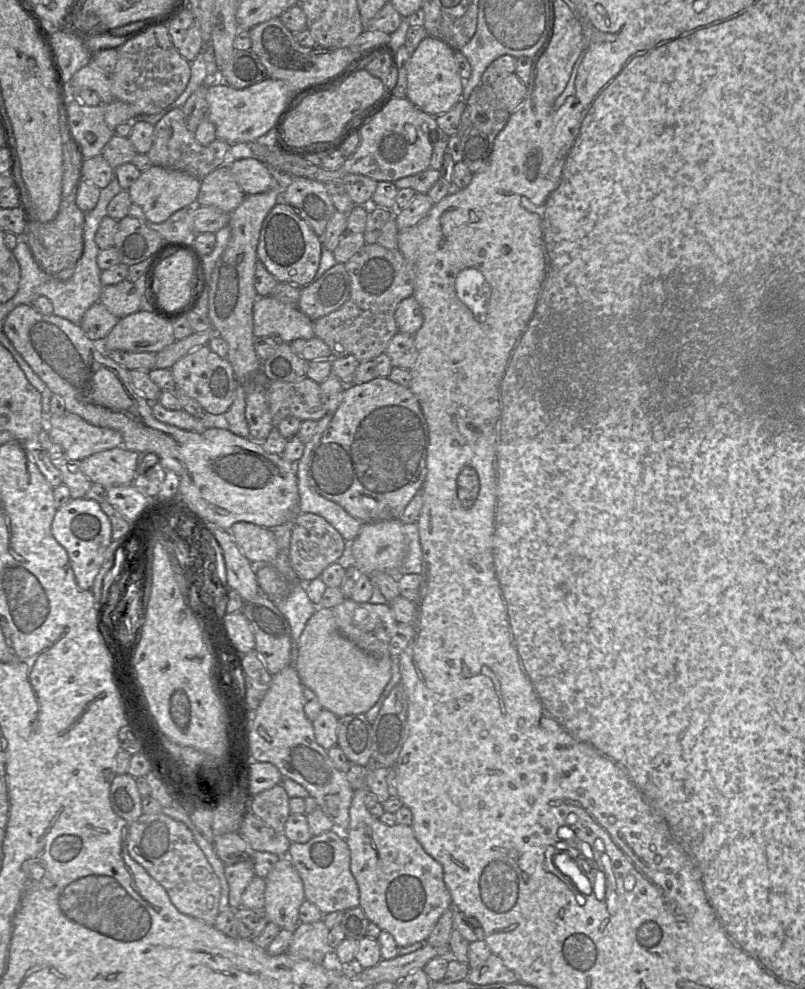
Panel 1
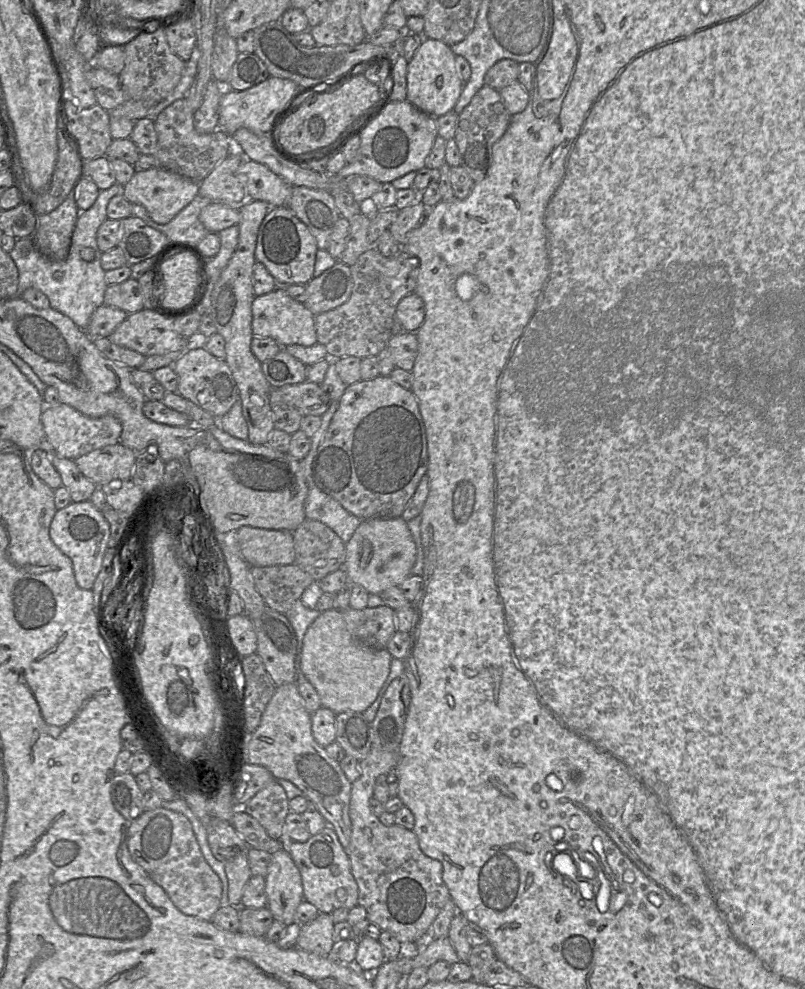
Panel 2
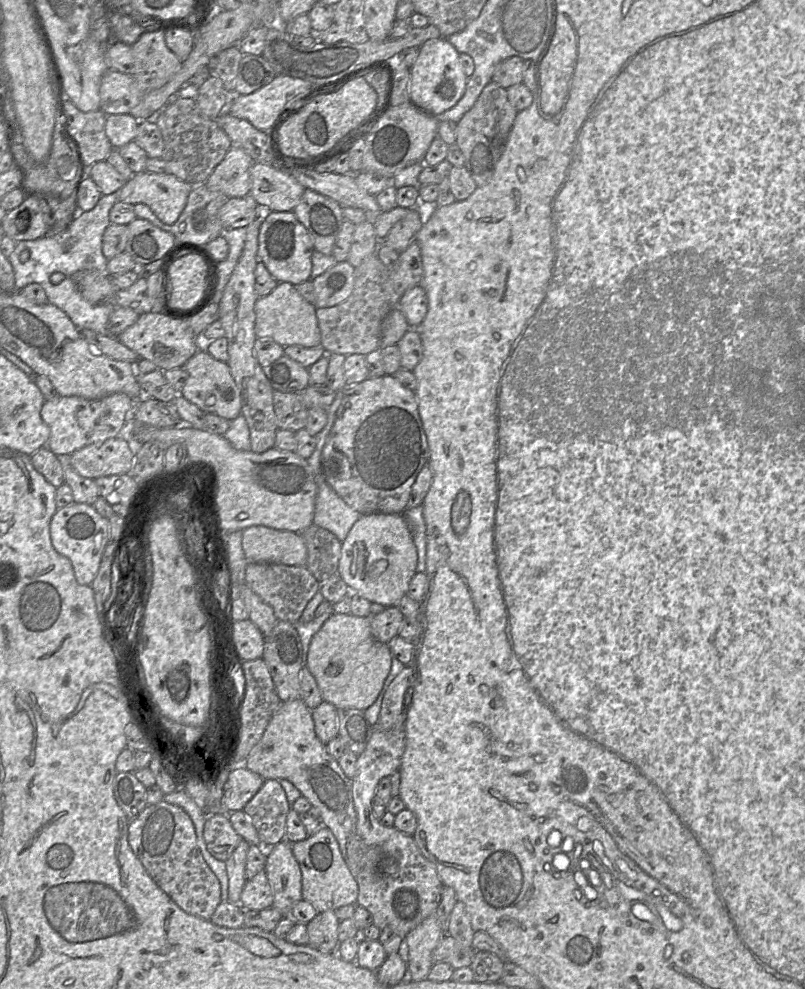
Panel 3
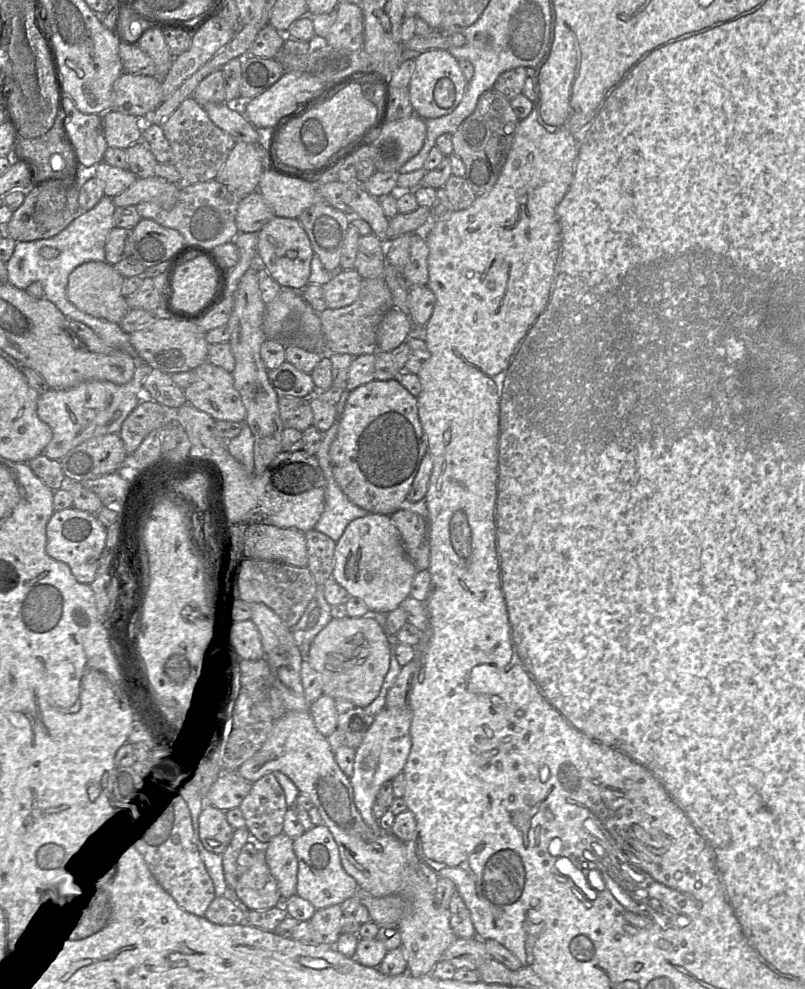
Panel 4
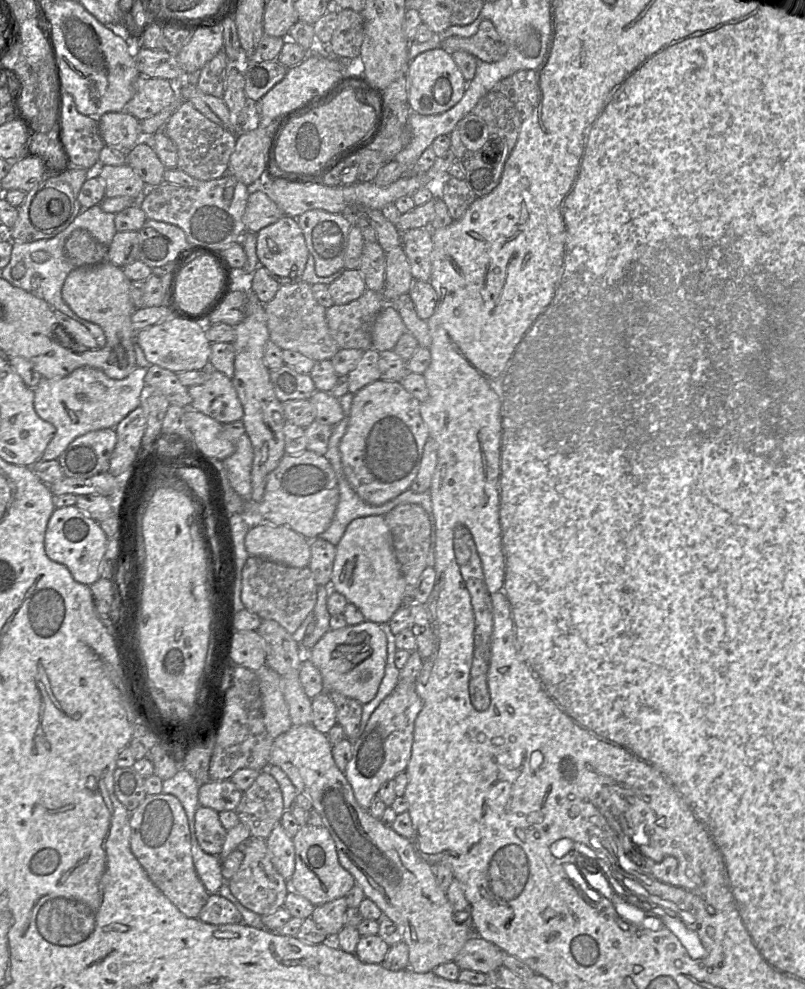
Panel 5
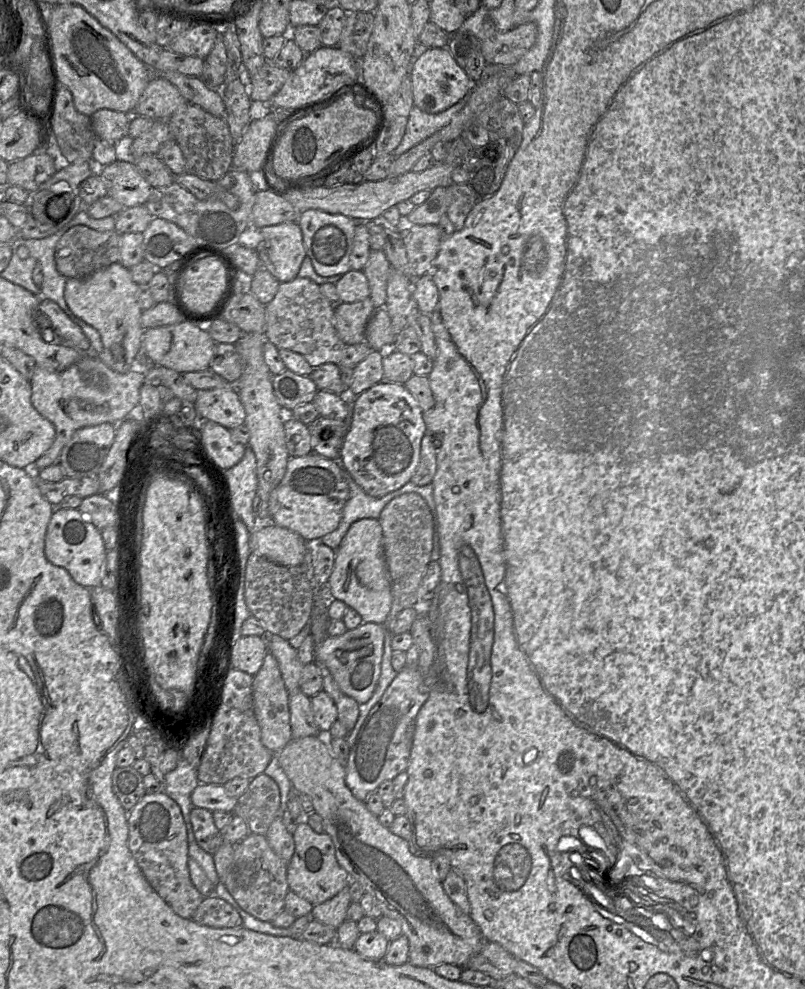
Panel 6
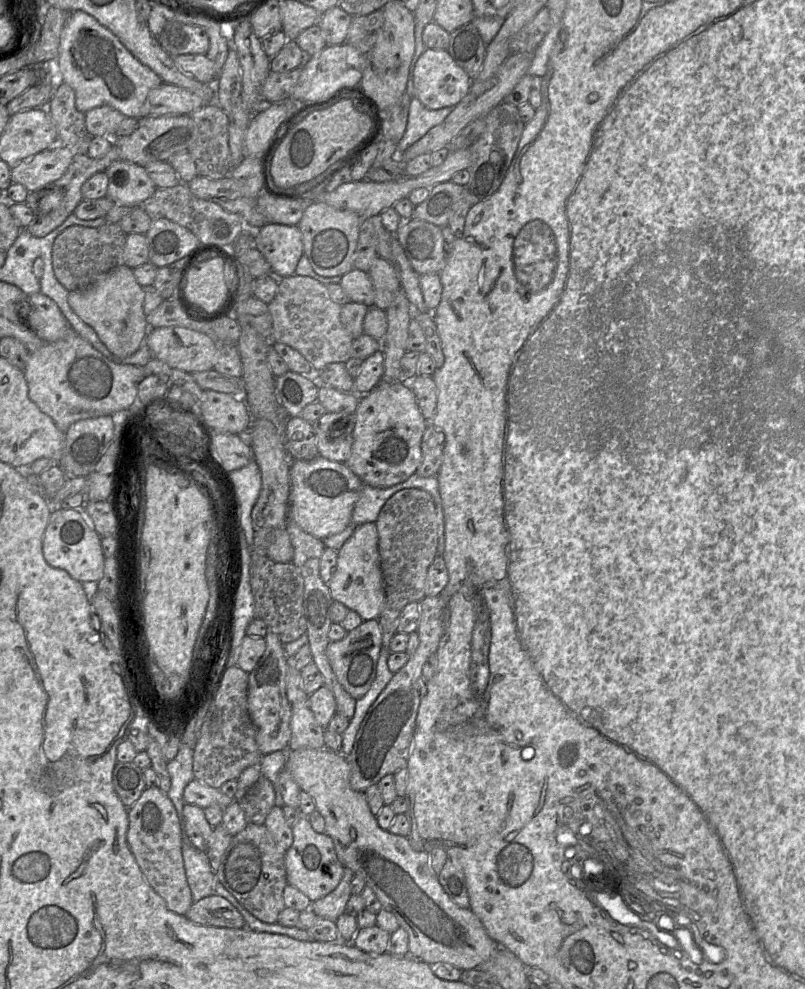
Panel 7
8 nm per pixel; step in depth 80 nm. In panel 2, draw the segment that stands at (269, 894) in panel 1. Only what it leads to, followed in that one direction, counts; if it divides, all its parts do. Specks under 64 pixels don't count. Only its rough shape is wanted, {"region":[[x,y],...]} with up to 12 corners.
{"region":[[286,848],[265,876],[267,908],[286,926],[304,901],[301,874]]}

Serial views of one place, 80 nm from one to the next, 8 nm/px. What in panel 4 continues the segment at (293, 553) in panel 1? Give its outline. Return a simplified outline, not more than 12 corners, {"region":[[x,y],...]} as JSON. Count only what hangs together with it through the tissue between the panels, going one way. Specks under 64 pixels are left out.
{"region":[[316,529],[305,533],[307,568],[319,586],[332,577],[336,542]]}

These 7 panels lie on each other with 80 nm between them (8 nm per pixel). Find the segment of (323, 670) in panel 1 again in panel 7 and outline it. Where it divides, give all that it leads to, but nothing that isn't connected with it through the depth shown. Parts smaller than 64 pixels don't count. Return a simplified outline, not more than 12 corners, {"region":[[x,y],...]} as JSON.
{"region":[[377,620],[330,642],[327,658],[355,700],[371,688],[382,646]]}

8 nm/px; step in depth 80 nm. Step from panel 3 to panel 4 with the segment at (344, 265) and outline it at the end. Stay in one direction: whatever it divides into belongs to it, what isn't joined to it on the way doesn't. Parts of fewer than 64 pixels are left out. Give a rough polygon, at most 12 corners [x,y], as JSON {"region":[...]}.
{"region":[[342,270],[322,285],[328,308],[358,298],[362,277]]}

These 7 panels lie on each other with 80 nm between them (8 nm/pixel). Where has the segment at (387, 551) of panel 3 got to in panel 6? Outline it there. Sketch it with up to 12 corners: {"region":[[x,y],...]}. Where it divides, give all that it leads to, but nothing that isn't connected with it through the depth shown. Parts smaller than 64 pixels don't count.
{"region":[[378,519],[352,523],[327,594],[384,625],[392,591]]}

